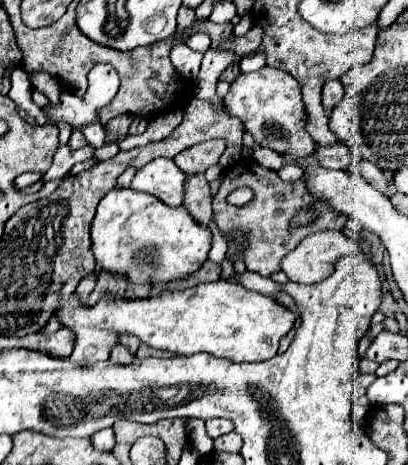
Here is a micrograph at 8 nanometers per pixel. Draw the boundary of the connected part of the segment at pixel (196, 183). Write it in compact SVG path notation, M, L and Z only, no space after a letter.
M191 174L185 178L185 204L183 206L201 226L207 226L209 220L213 218L209 182L205 180L203 174Z

